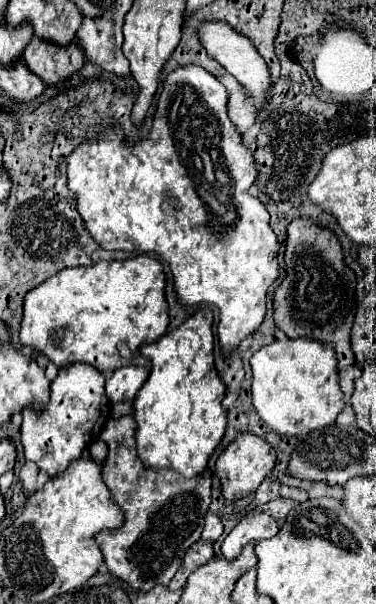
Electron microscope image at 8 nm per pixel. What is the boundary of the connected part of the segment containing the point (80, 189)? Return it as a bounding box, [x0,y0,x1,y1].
[68,65,280,357]

